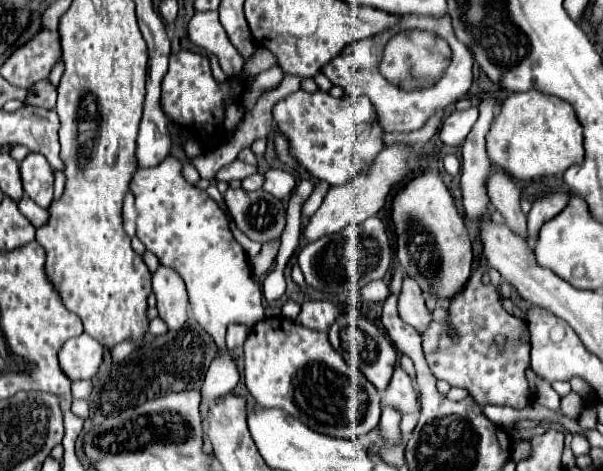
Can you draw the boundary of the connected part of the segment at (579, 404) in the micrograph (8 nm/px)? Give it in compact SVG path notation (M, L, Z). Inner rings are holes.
M571 392L569 396L561 398L561 414L569 416L569 418L579 418L579 412L583 410L583 400Z

